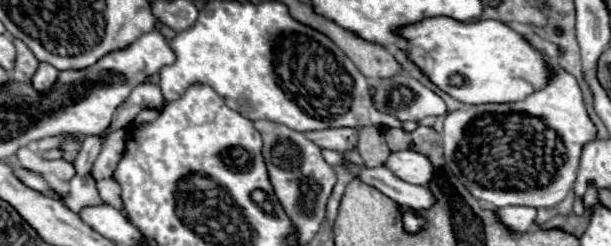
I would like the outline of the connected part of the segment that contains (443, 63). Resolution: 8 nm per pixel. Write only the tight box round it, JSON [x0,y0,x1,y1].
[396,16,548,104]

